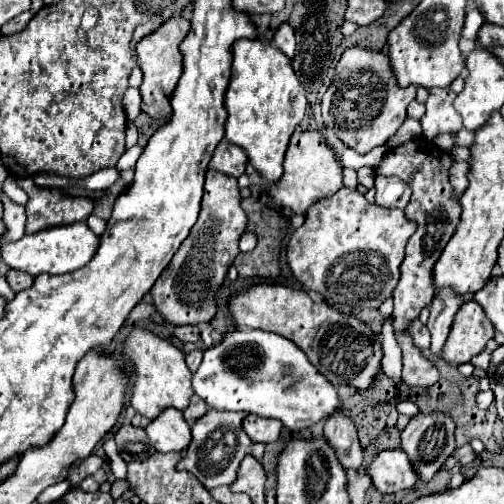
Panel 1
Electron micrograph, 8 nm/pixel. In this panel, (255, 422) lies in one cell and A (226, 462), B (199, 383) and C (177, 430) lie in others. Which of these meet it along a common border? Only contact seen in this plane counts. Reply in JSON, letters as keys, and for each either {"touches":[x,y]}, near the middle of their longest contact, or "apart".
{"A":{"touches":[245,431]},"B":{"touches":[268,417]},"C":"apart"}

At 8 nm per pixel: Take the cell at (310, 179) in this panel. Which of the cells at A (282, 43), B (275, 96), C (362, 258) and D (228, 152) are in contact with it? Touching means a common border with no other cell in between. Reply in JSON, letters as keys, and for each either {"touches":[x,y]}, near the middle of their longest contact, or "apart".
{"A":"apart","B":{"touches":[283,158]},"C":{"touches":[323,198]},"D":"apart"}

